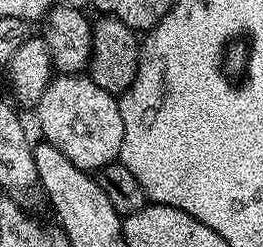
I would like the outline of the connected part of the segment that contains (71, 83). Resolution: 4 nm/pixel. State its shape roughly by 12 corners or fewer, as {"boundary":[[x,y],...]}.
{"boundary":[[89,76],[51,77],[41,137],[97,172],[119,161],[118,98]]}

